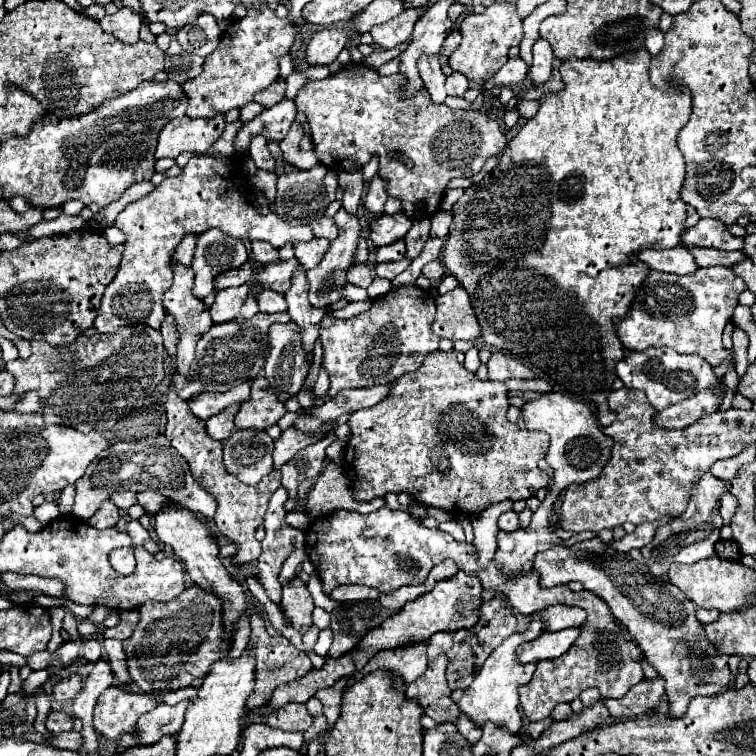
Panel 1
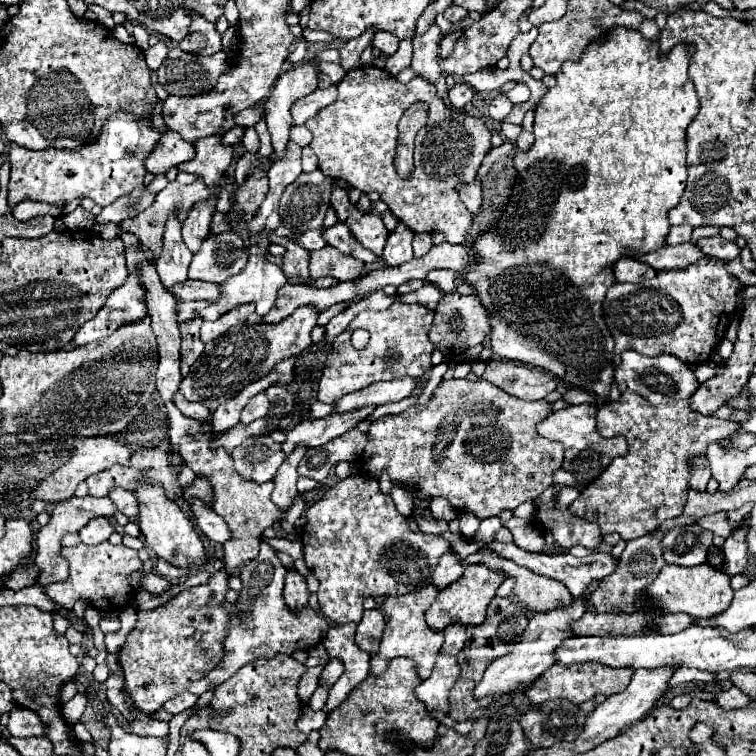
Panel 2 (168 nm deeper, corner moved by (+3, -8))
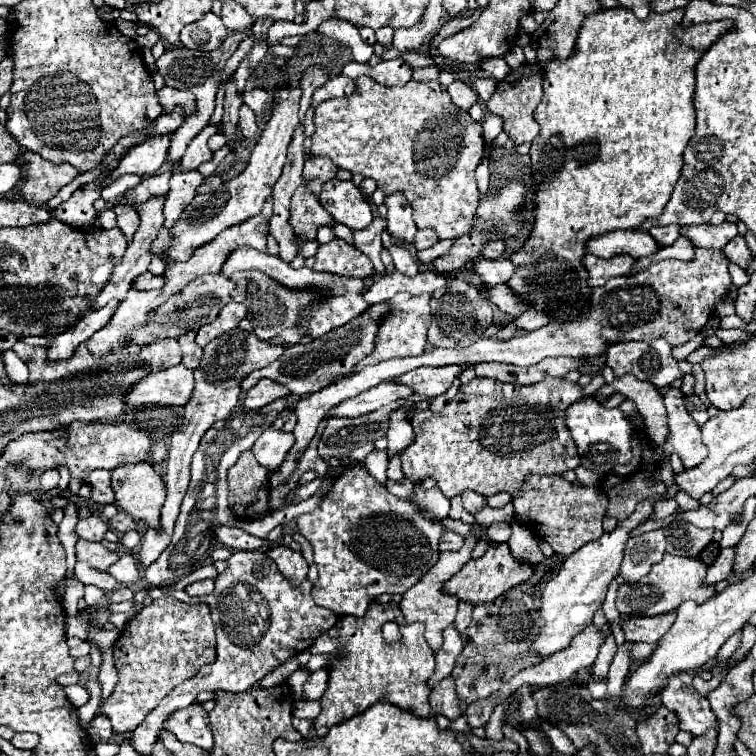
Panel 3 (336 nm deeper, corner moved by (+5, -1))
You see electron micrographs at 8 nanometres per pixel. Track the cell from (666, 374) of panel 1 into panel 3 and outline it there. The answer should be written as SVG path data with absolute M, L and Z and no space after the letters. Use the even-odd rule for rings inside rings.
M657 339L649 345L639 341L615 343L611 345L611 353L607 351L605 365L613 369L615 377L633 375L639 381L649 381L657 387L667 387L673 381L683 379L683 371L665 339Z

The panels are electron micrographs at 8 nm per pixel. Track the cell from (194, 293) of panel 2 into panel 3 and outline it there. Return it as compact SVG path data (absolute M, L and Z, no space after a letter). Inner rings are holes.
M145 271L143 275L135 277L133 283L139 291L149 291L149 289L161 289L165 285L165 275L151 275L149 271Z

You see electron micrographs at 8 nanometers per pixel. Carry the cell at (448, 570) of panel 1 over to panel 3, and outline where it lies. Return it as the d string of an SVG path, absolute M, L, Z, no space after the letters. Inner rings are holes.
M443 531L441 543L439 543L439 551L447 553L447 551L457 551L463 545L463 537L453 533L453 531Z

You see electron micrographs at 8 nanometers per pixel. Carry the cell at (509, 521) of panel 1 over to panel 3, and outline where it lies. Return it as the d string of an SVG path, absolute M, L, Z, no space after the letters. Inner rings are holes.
M491 523L489 529L487 529L487 535L493 539L493 541L499 541L499 543L505 543L511 535L511 527L509 523Z

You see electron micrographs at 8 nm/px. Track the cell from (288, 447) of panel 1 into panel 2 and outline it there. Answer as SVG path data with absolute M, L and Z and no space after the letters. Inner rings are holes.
M363 406L363 408L351 410L351 412L329 414L329 416L319 418L319 420L301 420L297 426L293 426L291 430L285 432L287 440L283 444L283 450L289 452L297 444L323 446L325 442L355 428L359 422L363 422L367 416L371 416L373 410L375 410L375 406Z

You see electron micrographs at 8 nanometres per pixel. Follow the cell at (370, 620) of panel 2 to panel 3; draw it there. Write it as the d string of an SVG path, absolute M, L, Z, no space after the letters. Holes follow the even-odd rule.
M371 603L363 617L341 617L339 623L315 639L311 645L311 653L335 653L341 643L347 649L347 657L343 661L331 663L329 669L329 687L321 697L321 713L313 721L313 729L317 737L325 737L333 725L339 725L353 715L363 713L373 703L385 701L397 705L403 711L409 711L417 717L431 717L431 705L427 701L431 689L427 687L427 679L433 675L435 659L433 651L423 637L425 627L421 623L405 625L403 613L393 603ZM385 621L397 621L401 625L403 639L401 643L387 645L381 637L381 627Z

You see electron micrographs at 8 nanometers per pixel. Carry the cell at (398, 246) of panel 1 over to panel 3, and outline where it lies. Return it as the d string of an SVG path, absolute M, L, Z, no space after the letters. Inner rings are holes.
M403 193L389 195L385 199L385 205L389 209L389 213L387 213L387 231L391 233L391 237L399 245L409 247L413 243L415 233L417 233L417 227L415 227L413 217L411 217L411 205L403 197Z

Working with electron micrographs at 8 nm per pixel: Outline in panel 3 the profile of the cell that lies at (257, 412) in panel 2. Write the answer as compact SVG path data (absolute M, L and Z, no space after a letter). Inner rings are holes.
M261 379L255 387L251 387L243 399L243 405L245 409L259 409L275 399L281 399L289 395L289 389L285 389L283 385L279 383L273 383L271 379Z

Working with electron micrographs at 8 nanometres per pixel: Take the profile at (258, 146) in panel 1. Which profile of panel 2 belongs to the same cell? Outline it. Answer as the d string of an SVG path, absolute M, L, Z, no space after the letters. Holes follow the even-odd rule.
M253 126L245 128L245 134L241 138L241 144L247 148L247 152L253 152L255 154L259 150L259 136L257 136L257 132L255 132Z

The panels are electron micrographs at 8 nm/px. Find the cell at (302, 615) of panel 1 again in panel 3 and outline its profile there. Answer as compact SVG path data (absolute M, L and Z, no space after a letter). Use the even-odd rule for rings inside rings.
M275 545L267 551L267 555L277 563L279 571L291 581L291 583L303 583L307 579L307 561L303 559L301 553L283 547L283 545Z

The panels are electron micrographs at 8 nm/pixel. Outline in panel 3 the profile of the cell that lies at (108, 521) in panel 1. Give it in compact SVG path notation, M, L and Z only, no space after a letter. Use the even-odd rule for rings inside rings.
M99 515L79 519L77 523L77 535L87 541L103 541L103 535L107 533L107 529L109 529L107 523Z

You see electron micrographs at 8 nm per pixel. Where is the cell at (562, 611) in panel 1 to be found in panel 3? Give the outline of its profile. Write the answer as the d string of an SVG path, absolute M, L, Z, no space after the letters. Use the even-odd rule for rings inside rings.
M675 613L655 615L655 617L627 617L623 623L623 633L627 641L659 641L675 621Z

